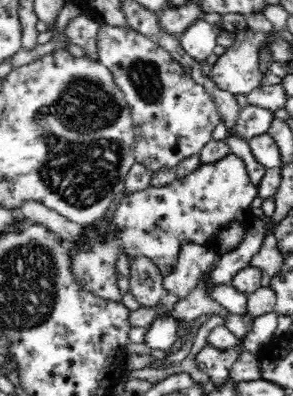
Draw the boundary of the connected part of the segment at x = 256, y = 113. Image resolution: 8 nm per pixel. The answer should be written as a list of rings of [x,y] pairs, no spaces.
[[[248,103],[240,110],[233,130],[229,131],[233,131],[233,135],[237,135],[237,137],[249,140],[253,136],[267,133],[273,116],[274,111]]]

